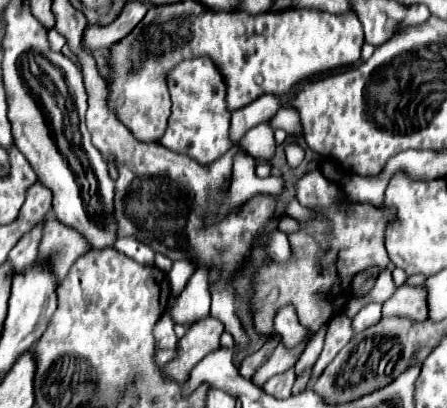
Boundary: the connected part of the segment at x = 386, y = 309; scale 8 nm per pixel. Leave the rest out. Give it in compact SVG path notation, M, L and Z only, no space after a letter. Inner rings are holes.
M401 285L397 291L383 303L383 317L407 317L411 321L427 319L427 301L425 289Z

